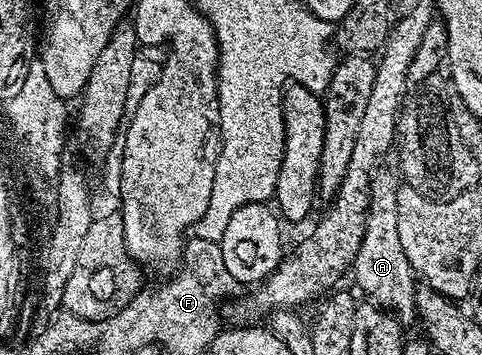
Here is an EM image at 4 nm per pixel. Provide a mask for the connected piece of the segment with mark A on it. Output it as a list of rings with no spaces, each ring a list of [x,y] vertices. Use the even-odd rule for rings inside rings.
[[[386,169],[378,170],[370,181],[370,209],[367,213],[366,233],[353,261],[351,275],[366,291],[376,306],[396,315],[403,325],[416,324],[418,280],[412,265],[403,253],[403,241],[399,239],[399,179]]]

